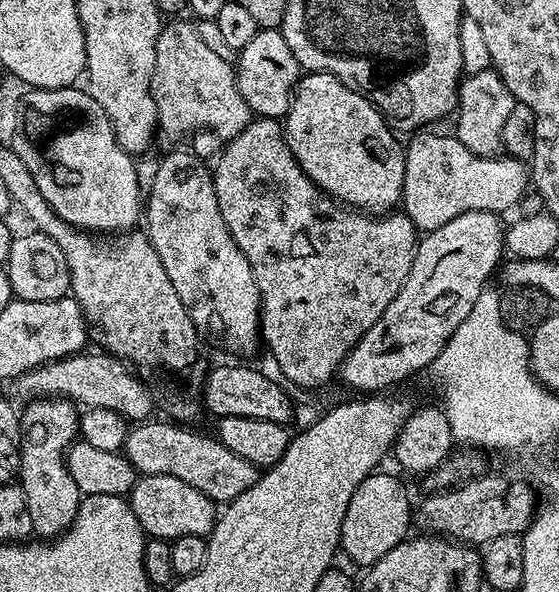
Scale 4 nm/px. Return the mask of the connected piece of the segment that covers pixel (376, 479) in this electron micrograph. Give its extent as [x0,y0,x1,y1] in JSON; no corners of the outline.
[340,471,412,567]

